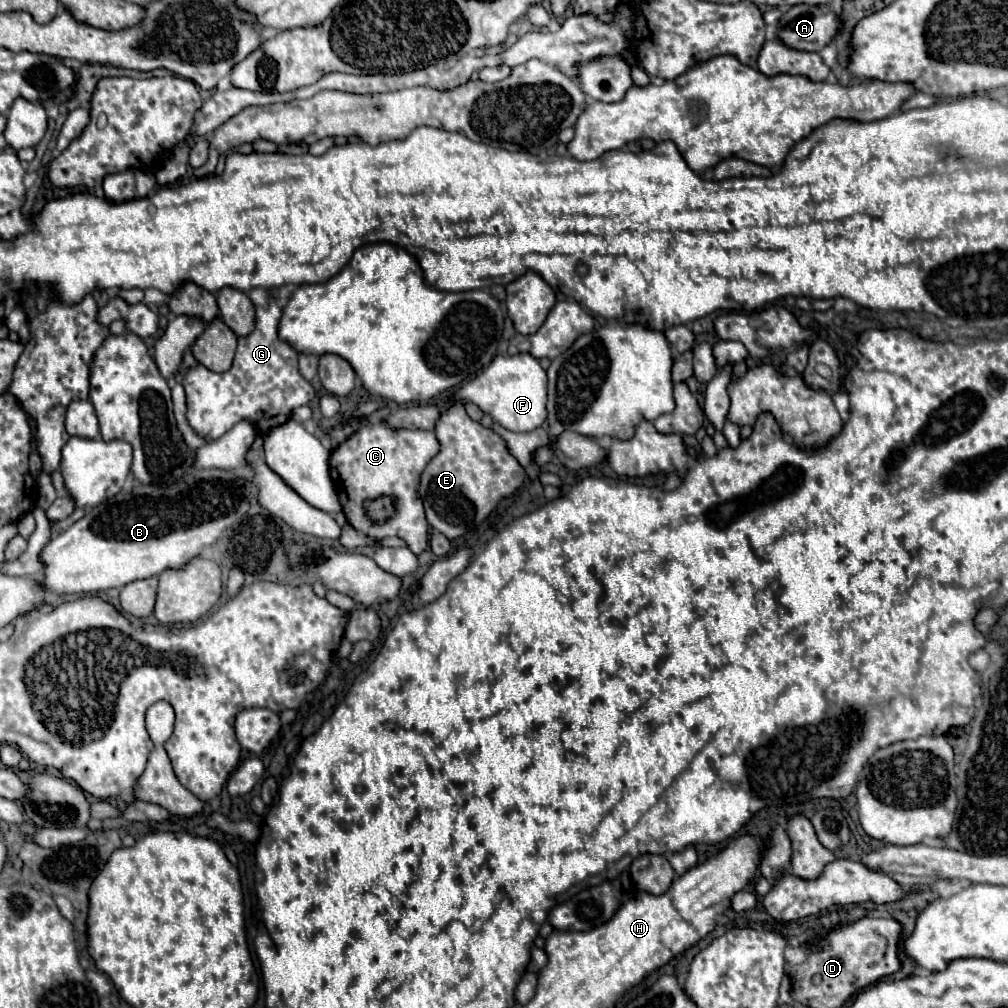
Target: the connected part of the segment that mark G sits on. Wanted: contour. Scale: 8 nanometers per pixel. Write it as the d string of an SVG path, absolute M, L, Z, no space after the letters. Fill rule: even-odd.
M270 301L268 309L256 307L256 329L248 337L238 339L238 351L230 371L214 373L204 365L188 371L184 379L188 421L200 435L216 439L232 429L238 419L248 419L256 431L266 433L286 423L294 407L306 405L314 397L312 385L298 371L298 353L278 339L280 315L282 311L274 301Z

